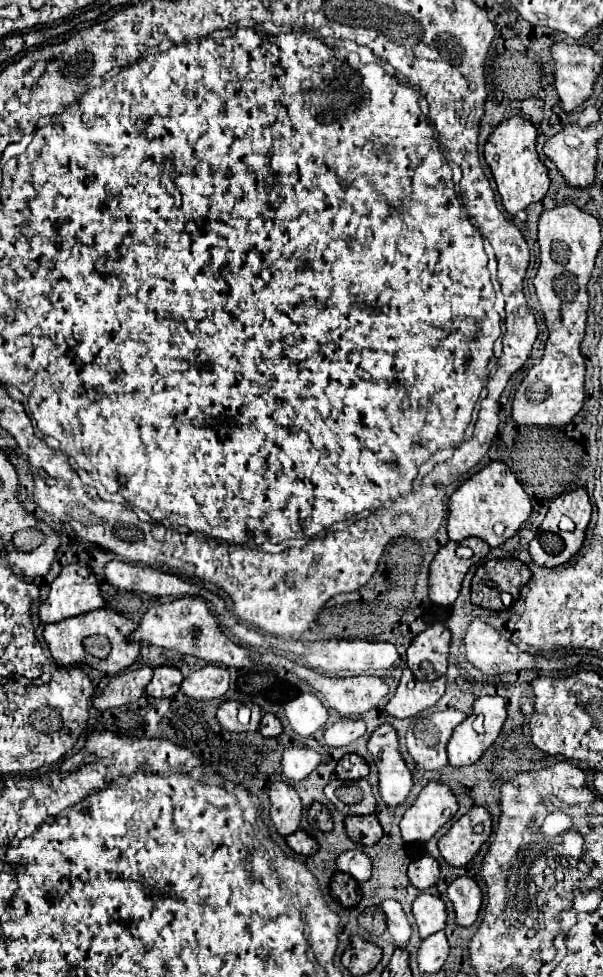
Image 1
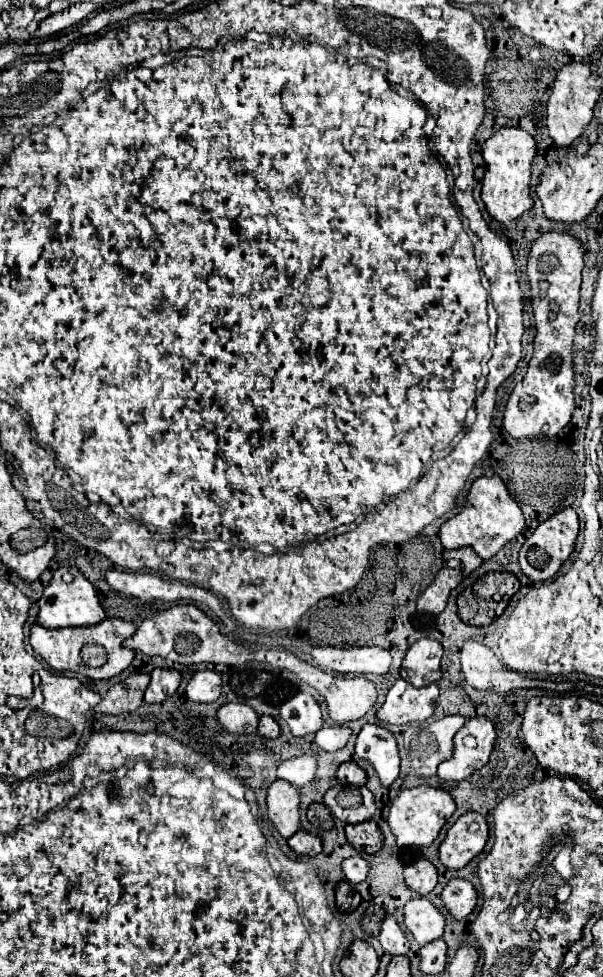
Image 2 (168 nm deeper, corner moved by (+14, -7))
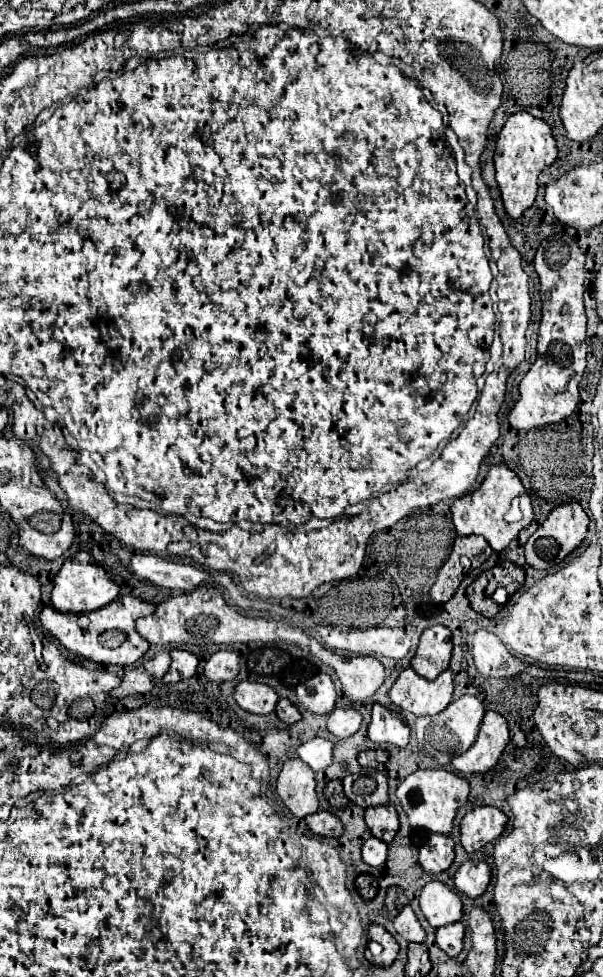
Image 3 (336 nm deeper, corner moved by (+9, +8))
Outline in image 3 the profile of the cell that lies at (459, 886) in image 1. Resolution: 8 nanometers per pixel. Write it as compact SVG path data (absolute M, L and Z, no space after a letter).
M469 859L465 861L457 875L455 875L455 887L457 891L465 893L467 897L475 899L479 895L485 893L487 885L491 881L491 869L485 861L477 861L477 859Z

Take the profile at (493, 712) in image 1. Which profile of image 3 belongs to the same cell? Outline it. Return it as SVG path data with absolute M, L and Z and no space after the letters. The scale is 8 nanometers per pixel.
M487 711L475 745L461 757L455 757L451 765L463 773L487 773L501 759L507 743L509 727L505 717L495 711Z

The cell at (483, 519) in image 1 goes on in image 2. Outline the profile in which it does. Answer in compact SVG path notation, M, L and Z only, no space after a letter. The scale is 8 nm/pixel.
M480 476L472 482L468 498L462 510L446 520L440 528L440 540L444 548L462 548L470 546L478 552L480 558L492 558L508 540L518 536L524 528L524 516L518 504L508 496L508 490L500 476Z

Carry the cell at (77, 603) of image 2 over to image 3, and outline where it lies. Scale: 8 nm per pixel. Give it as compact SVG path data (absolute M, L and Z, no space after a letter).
M81 551L77 555L69 557L63 563L61 571L55 575L51 605L61 613L89 613L89 611L97 611L97 609L109 605L117 597L119 597L119 585L107 575L107 571L103 567L99 567L95 563L95 559L89 553Z

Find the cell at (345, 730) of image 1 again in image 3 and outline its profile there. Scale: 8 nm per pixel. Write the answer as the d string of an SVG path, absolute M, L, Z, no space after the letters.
M343 707L343 709L333 709L329 713L329 719L327 719L327 729L339 737L339 739L345 739L345 737L351 737L359 727L361 727L361 713L353 707Z

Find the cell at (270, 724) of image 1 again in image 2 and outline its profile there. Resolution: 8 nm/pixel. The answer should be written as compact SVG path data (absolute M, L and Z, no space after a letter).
M260 716L260 722L258 722L258 728L256 732L264 738L278 738L280 734L280 728L276 724L276 720L272 716Z

